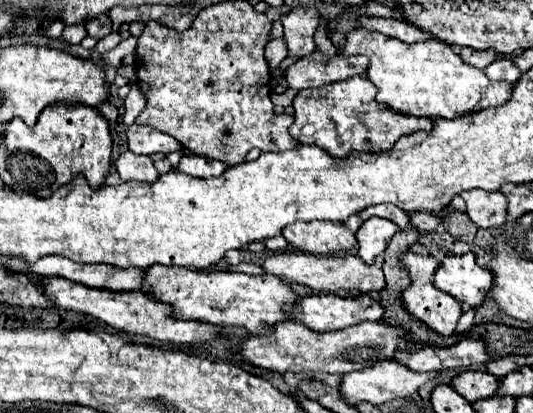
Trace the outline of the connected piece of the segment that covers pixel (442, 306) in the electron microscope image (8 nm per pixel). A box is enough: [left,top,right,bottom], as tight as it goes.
[400,251,462,337]

